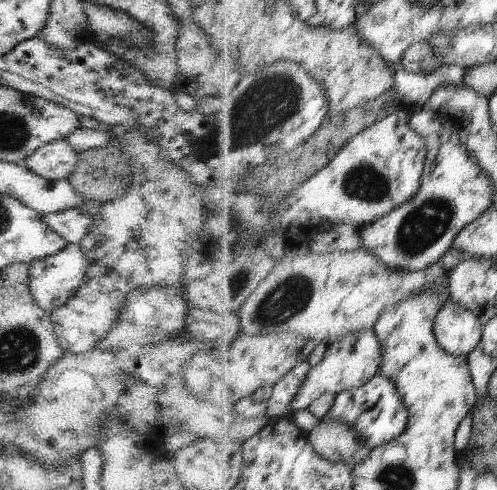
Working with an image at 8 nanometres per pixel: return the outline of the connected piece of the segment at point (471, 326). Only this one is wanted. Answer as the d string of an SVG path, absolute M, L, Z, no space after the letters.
M452 298L440 310L435 331L444 350L459 358L466 358L481 342L480 320Z

